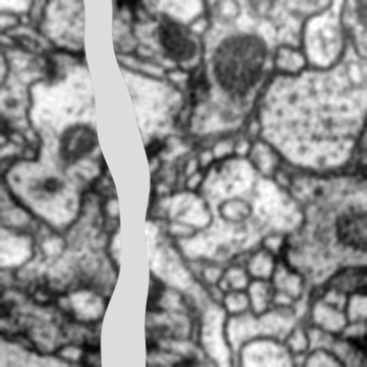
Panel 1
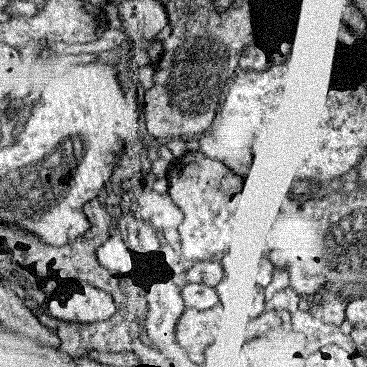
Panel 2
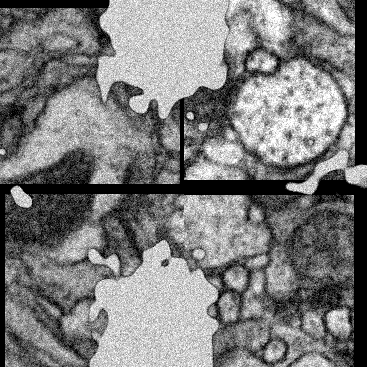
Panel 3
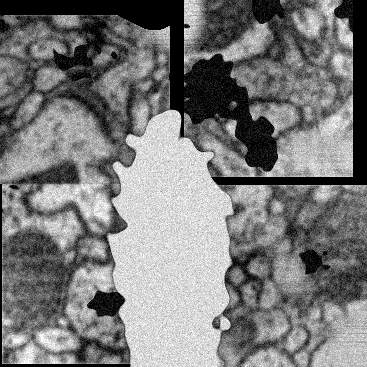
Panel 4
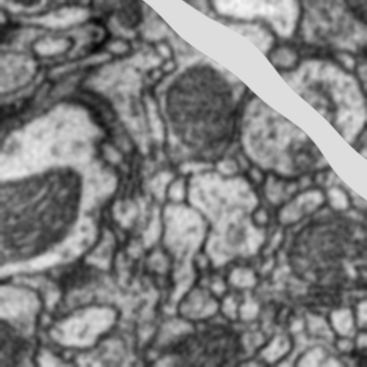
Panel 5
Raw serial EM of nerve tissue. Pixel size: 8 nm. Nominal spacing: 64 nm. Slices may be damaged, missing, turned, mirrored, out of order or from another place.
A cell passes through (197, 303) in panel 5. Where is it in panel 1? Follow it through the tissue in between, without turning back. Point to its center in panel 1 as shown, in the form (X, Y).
(235, 303)

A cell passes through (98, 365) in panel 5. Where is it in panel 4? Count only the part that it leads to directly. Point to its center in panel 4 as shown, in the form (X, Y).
(283, 165)

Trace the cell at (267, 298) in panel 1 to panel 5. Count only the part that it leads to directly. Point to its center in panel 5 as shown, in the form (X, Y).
(230, 303)

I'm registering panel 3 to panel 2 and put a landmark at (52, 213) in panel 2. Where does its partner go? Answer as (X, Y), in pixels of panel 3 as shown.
(71, 228)

